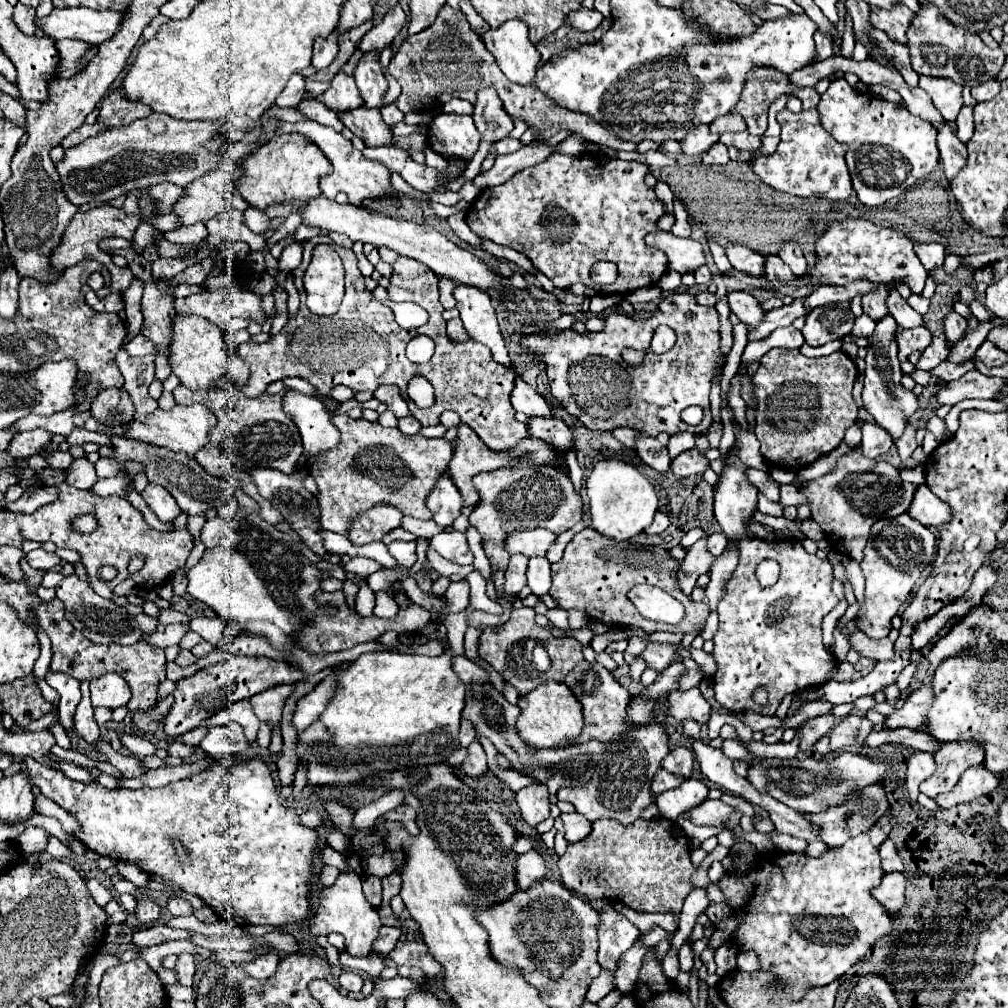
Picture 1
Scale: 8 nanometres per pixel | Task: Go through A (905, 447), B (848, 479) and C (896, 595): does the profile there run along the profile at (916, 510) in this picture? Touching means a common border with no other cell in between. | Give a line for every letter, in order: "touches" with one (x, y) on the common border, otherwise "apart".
A: apart
B: touches (912, 500)
C: touches (917, 520)

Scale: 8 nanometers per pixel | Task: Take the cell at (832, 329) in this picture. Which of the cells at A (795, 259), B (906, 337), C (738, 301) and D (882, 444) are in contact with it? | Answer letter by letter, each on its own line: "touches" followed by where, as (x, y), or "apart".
A: apart
B: apart
C: apart
D: apart

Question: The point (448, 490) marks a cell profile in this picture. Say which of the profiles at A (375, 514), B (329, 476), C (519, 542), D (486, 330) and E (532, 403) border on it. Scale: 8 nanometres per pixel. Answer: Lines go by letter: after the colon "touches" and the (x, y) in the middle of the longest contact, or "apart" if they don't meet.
A: apart
B: touches (429, 494)
C: apart
D: apart
E: apart

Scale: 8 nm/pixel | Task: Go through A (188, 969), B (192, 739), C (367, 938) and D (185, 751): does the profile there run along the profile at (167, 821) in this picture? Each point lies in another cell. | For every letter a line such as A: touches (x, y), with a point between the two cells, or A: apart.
A: apart
B: apart
C: touches (309, 912)
D: apart

